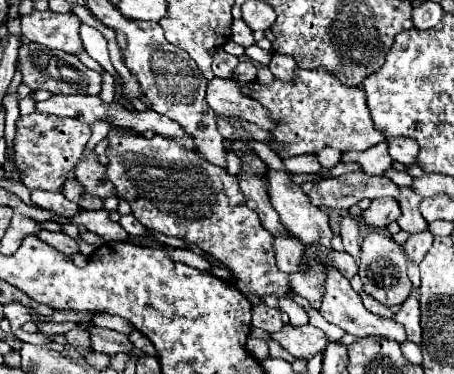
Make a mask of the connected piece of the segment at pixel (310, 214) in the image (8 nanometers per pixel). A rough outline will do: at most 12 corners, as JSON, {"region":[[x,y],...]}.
{"region":[[265,171],[267,193],[303,245],[331,249],[329,215],[309,205],[285,171]]}

